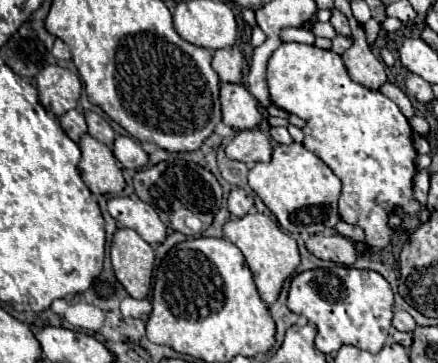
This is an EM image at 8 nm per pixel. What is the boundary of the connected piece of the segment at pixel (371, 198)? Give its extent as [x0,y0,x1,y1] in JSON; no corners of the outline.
[268,44,420,248]

